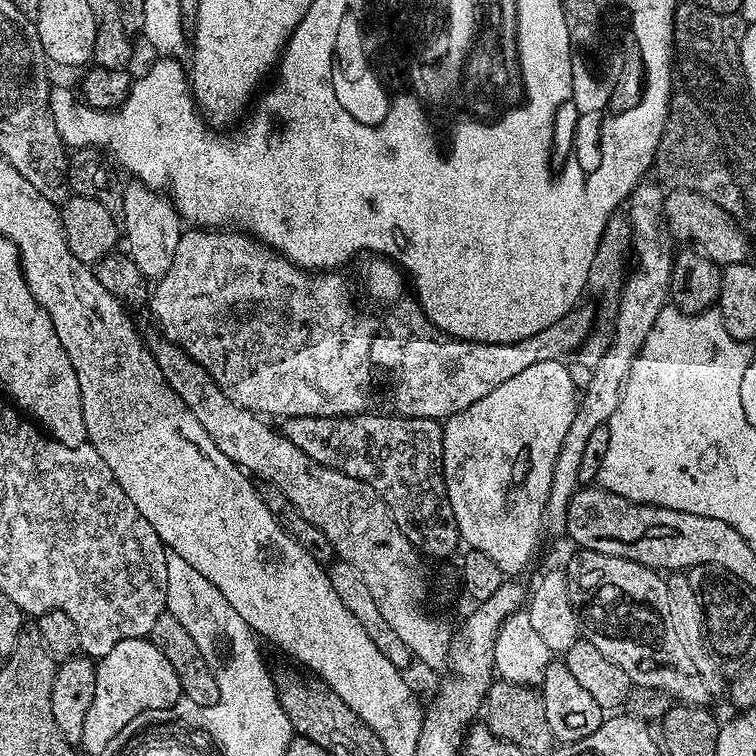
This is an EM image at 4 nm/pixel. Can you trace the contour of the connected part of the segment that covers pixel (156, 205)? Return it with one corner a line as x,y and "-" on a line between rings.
131,183
123,185
124,197
122,198
124,215
122,236
125,241
128,239
126,252
146,278
157,280
168,272
170,263
174,260
184,224
169,197
157,189
147,188
142,183

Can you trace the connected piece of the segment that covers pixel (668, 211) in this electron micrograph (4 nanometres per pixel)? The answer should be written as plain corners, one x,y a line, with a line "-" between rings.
684,188
669,191
664,198
662,216
666,221
667,231
675,239
677,236
680,240
693,240
696,243
693,245
699,246
704,255
716,264
721,266
743,264
749,259
747,240
749,237
742,231
741,225
732,219
725,208
719,208
717,204
710,202
702,194
687,192

